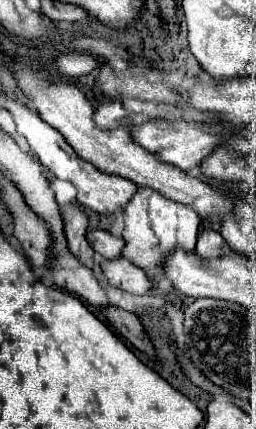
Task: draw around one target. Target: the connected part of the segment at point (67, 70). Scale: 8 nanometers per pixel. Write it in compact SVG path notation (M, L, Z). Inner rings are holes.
M64 52L56 58L56 70L64 76L70 78L78 78L84 74L90 74L92 70L96 70L96 60L92 56L86 54L78 54L78 52Z

